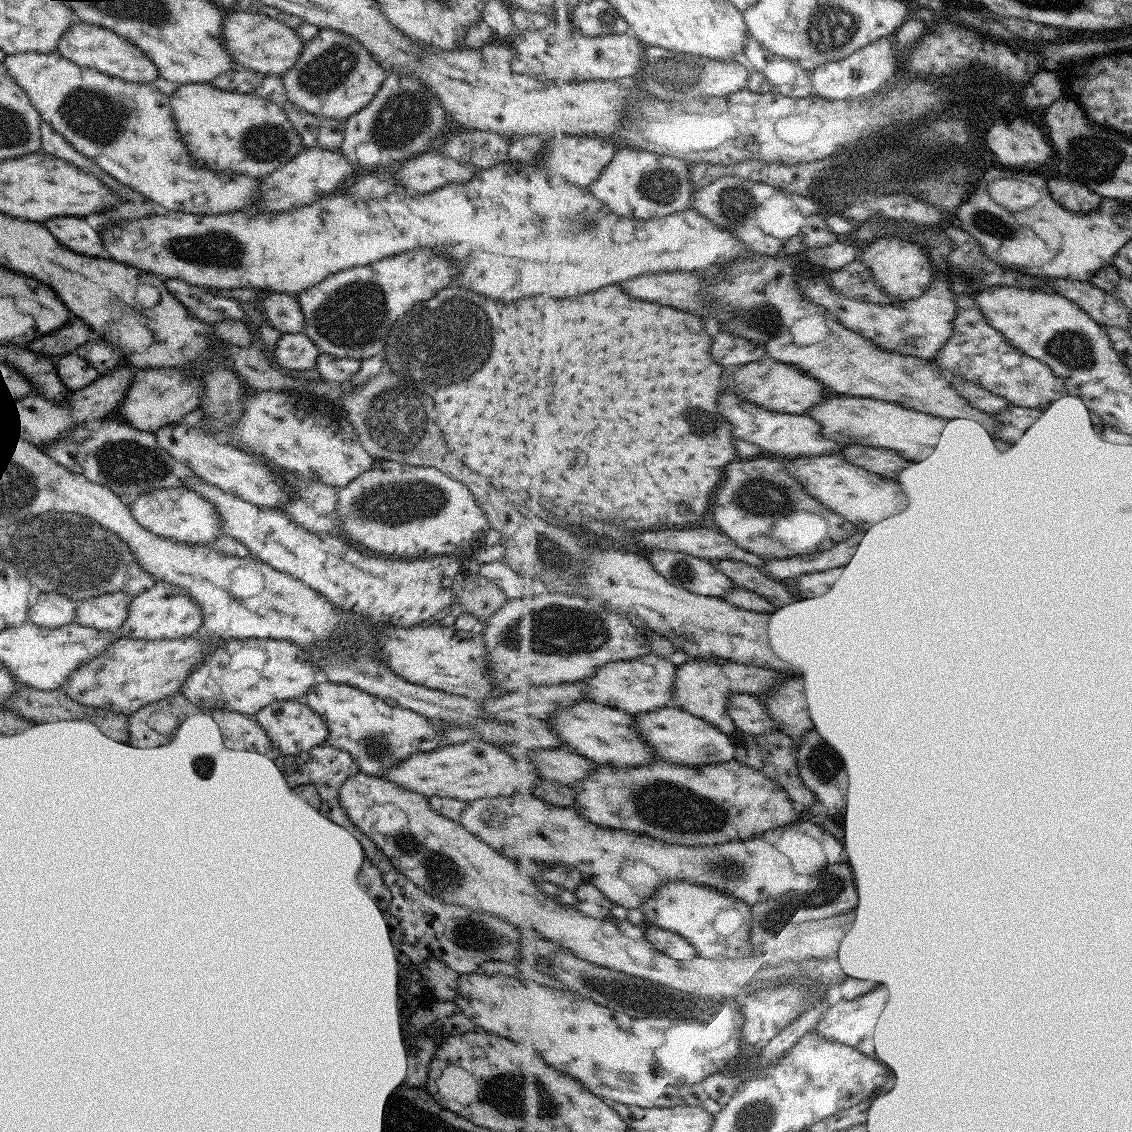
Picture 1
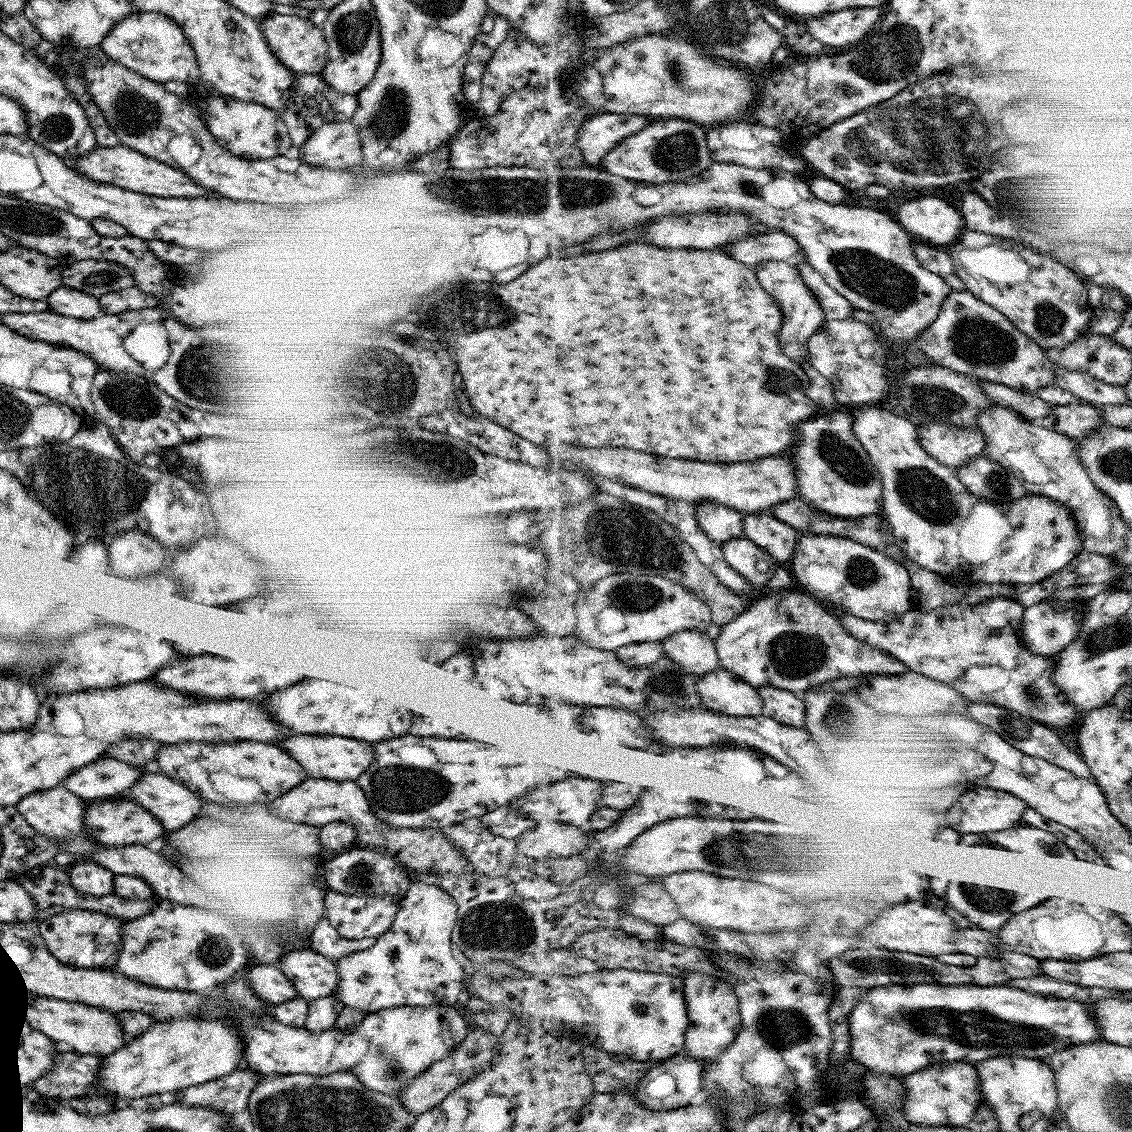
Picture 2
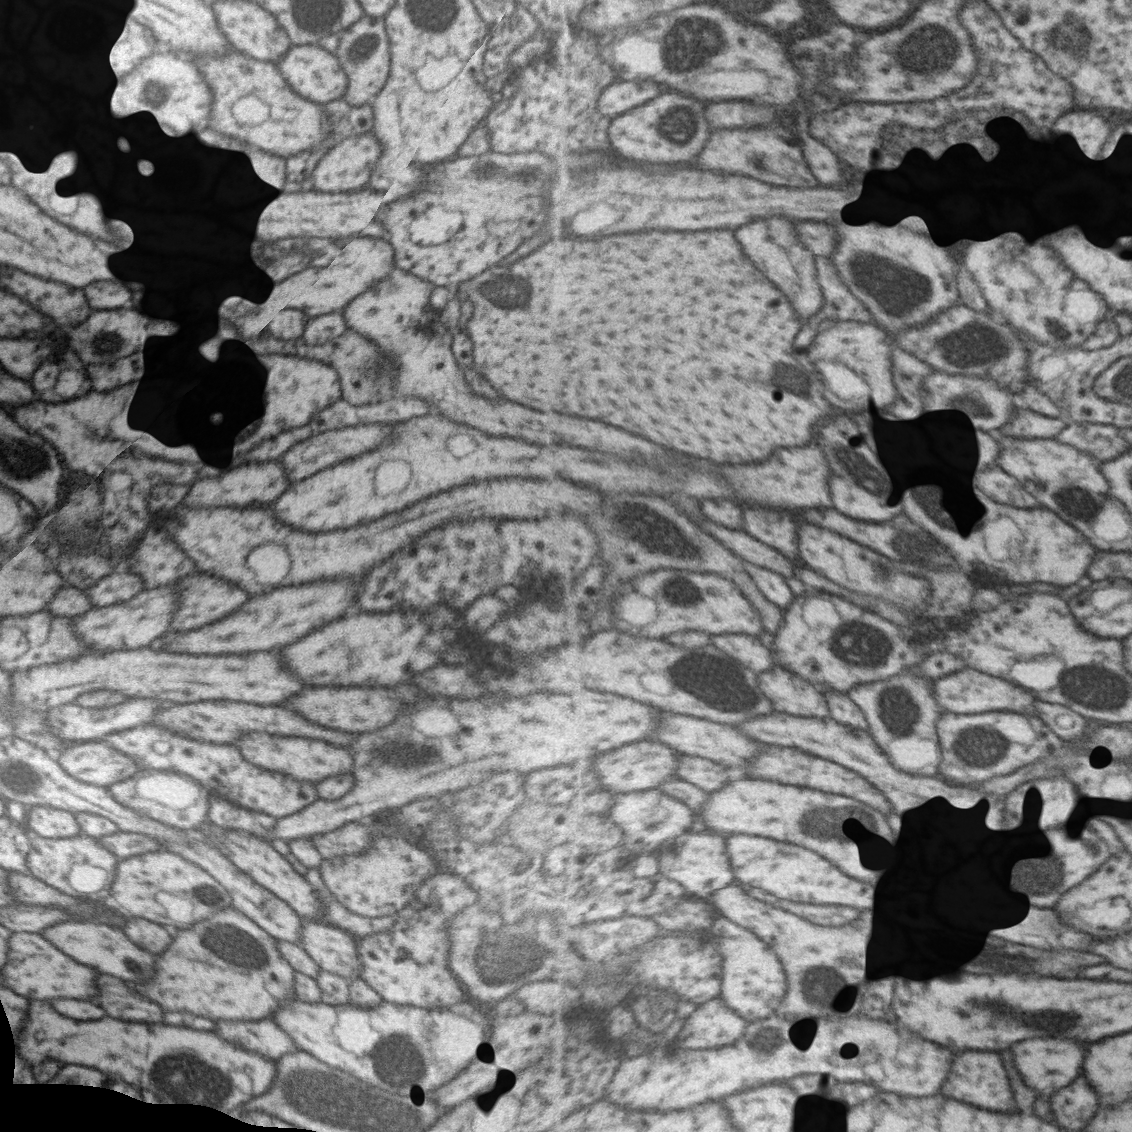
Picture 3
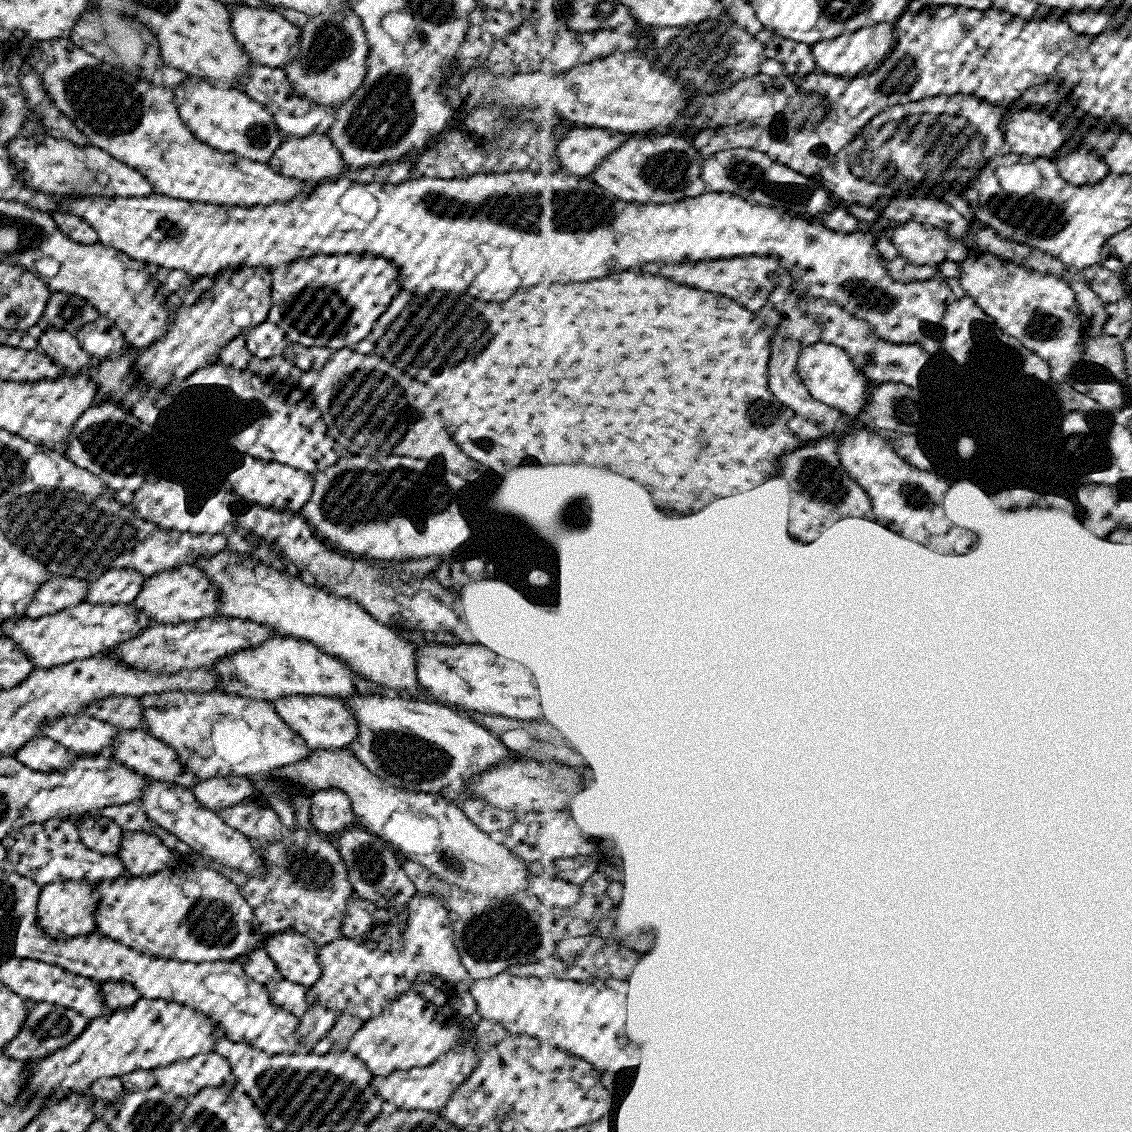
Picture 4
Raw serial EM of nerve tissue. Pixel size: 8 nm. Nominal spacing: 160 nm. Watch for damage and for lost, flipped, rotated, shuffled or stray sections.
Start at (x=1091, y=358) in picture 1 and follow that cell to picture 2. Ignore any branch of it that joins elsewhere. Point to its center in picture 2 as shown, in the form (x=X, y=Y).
(x=1037, y=293)

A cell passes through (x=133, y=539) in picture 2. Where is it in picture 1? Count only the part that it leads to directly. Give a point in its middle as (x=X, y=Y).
(x=102, y=613)

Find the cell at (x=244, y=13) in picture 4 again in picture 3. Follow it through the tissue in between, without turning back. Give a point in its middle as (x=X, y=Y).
(x=316, y=76)

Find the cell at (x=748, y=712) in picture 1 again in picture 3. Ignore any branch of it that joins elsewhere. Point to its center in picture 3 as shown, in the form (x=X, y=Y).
(x=843, y=710)

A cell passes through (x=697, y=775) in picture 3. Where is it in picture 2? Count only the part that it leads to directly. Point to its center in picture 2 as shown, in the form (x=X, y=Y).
(x=621, y=794)

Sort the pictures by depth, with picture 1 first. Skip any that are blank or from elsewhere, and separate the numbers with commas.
1, 4, 2, 3

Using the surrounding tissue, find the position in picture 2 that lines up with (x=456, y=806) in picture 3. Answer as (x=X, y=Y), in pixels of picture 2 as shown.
(x=443, y=830)

